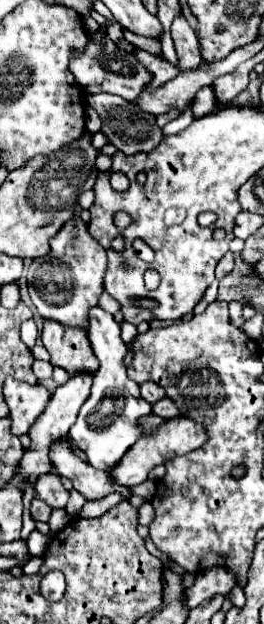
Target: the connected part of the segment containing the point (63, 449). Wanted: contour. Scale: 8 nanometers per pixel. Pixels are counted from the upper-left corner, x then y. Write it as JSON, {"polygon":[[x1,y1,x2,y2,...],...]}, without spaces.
{"polygon":[[67,439,65,443,53,443,53,451,49,451,49,455,53,455,53,467,57,469,55,473,71,479,73,487,87,499,103,499,113,491,119,491,125,499,131,497,131,491,127,487,113,485,109,481,109,471,97,471,79,459]]}

